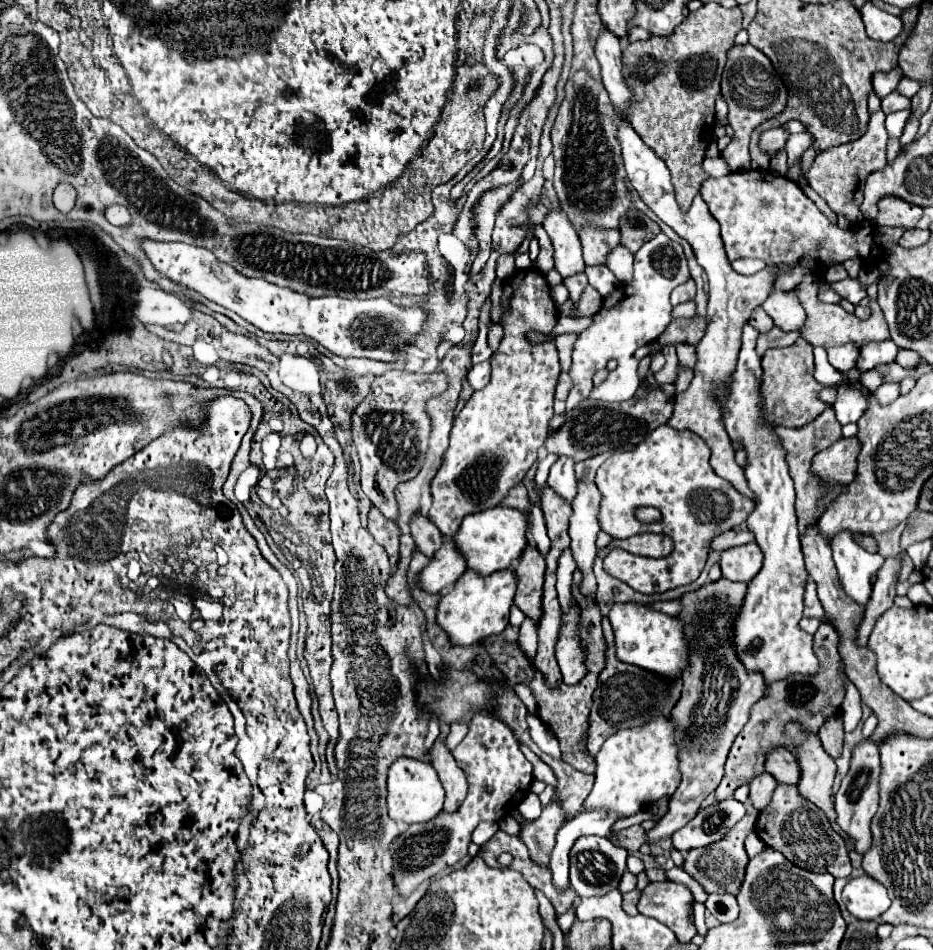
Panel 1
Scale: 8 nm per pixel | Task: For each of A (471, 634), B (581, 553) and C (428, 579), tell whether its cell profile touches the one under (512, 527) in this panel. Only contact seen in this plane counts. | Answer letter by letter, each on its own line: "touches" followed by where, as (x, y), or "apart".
A: touches (489, 573)
B: apart
C: touches (461, 552)

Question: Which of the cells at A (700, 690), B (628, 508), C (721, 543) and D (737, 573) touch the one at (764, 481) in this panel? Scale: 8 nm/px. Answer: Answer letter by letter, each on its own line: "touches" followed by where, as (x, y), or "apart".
A: touches (733, 647)
B: touches (752, 512)
C: touches (753, 533)
D: touches (762, 560)

